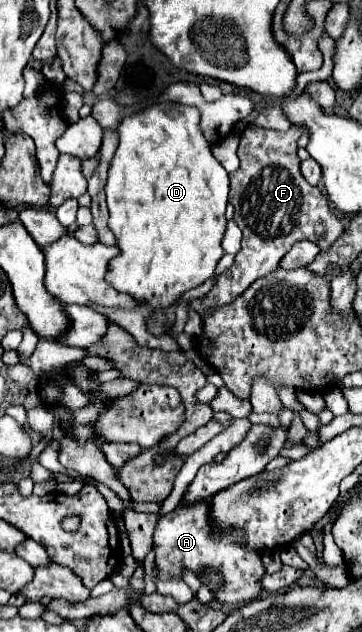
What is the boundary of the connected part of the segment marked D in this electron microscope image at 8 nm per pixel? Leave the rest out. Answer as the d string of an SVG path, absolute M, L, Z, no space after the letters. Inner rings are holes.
M161 102L131 115L119 125L119 147L113 155L107 179L107 225L117 239L119 255L109 261L107 281L145 303L151 311L171 307L185 291L203 285L215 277L219 259L225 255L221 245L227 219L227 171L211 155L209 143L199 129L199 111L195 107L183 107L175 103Z

